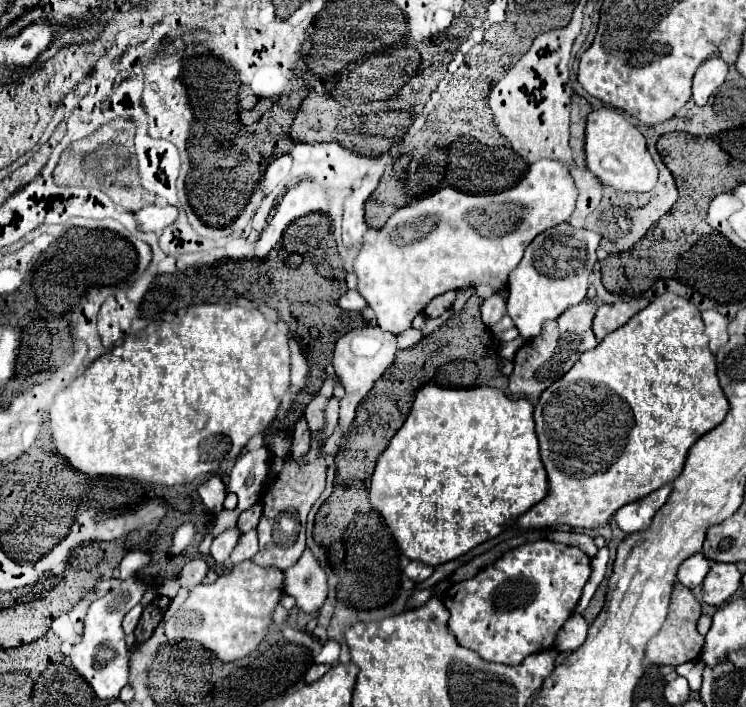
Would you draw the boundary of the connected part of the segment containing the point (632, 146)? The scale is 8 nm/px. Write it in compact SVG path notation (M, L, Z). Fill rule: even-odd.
M600 108L588 114L586 126L586 162L602 184L620 192L650 192L658 180L658 168L646 148L642 132L618 110Z

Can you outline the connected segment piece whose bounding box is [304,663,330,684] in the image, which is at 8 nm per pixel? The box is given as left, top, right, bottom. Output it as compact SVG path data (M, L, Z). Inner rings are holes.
M313 663L312 666L307 670L304 676L304 682L309 684L314 682L314 680L318 680L326 670L330 669L330 664L316 664Z

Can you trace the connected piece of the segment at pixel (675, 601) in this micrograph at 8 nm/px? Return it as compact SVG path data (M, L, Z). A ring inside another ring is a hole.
M674 584L666 622L662 624L660 632L648 642L644 658L652 664L658 664L658 666L664 666L664 664L678 666L678 664L684 664L690 660L698 660L700 652L702 652L702 644L704 644L704 636L700 636L696 632L696 622L698 622L700 614L702 614L700 604L694 598L694 594L690 592L690 588L682 588L682 584Z

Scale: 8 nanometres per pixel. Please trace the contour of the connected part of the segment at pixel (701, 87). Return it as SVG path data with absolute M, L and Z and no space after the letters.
M710 58L706 64L702 64L702 68L698 68L696 76L694 76L694 102L698 106L704 106L708 102L708 98L714 94L714 90L724 82L728 72L728 66L718 58Z

